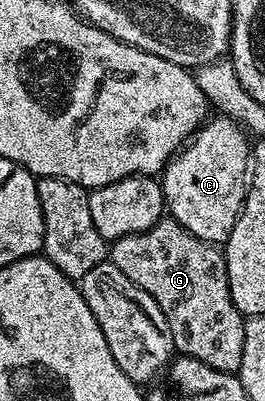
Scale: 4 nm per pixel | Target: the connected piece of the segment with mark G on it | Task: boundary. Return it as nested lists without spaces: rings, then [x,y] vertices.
[[[161,218],[150,230],[111,241],[110,262],[158,302],[179,355],[206,362],[214,370],[239,373],[246,318],[230,298],[226,262],[217,245],[190,234],[174,219]]]

